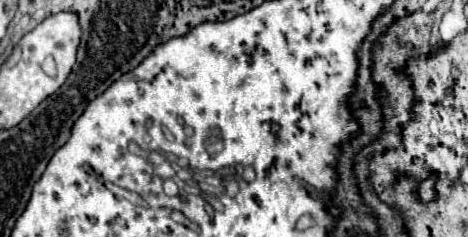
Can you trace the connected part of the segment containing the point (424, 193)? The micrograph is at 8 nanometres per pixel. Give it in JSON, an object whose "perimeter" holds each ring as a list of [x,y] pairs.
{"perimeter":[[[431,175],[429,179],[425,179],[425,181],[419,185],[419,197],[421,197],[421,201],[431,201],[431,199],[435,199],[435,187],[433,187],[433,183],[435,183],[435,175]]]}

